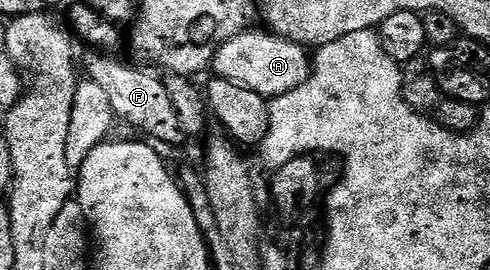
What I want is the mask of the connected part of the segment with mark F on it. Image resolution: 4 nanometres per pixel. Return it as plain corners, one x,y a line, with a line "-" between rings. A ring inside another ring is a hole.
99,50
88,51
88,56
82,57
81,64
87,67
88,79
95,81
97,86
104,90
105,94
109,97
109,102
112,110
115,112
116,117
122,121
125,120
129,125
137,128
139,131
165,143
177,146
187,140
186,132
180,124
179,114
175,110
173,100
169,94
164,79
160,80
149,72
131,68
115,59
114,55
104,54

